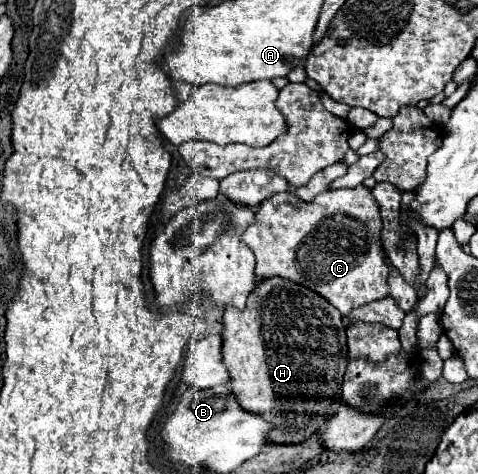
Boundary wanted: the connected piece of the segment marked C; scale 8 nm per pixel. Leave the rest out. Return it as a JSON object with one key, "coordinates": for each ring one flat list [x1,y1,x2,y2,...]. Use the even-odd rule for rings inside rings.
{"coordinates":[[363,185,355,189,327,191,321,197,335,197,335,203,327,207,325,201,303,203,291,191,275,193,273,197,261,203,259,211,255,213,255,221,245,229,241,241,257,257,257,265,255,265,257,283,271,277,281,277,281,279,295,281,297,285,307,285,307,289,319,293,343,315,347,315,355,307,361,307,369,301,389,295,389,287,387,287,389,267,383,261,383,251,379,241,379,233,381,233,379,205,371,197,371,191]]}

